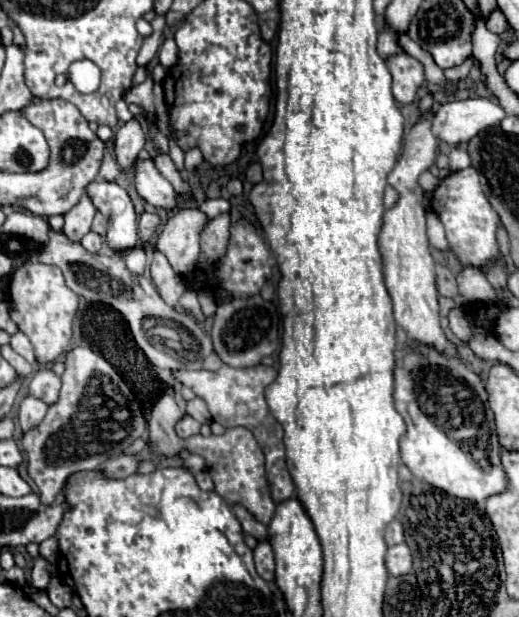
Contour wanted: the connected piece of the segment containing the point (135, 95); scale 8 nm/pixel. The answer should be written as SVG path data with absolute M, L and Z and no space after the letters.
M152 73L147 75L145 83L137 85L137 87L131 87L127 93L125 93L124 100L127 104L141 105L147 113L147 119L149 119L149 125L153 127L155 125L155 105L153 105L153 79Z

